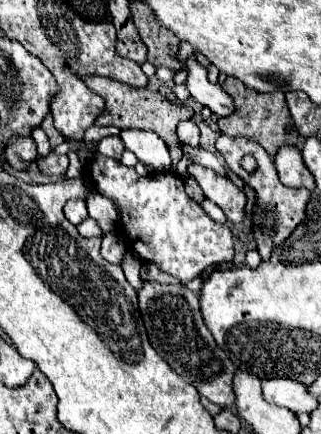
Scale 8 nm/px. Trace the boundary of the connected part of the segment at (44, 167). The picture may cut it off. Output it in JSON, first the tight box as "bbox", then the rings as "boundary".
{"bbox":[36,153,68,177],"boundary":[[[48,153],[46,157],[36,157],[38,169],[48,177],[64,177],[68,171],[68,155],[56,155]]]}

